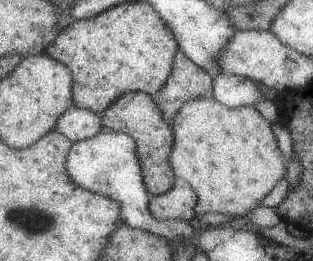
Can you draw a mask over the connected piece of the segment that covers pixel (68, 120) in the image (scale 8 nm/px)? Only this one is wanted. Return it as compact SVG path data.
M70 106L57 117L53 130L61 133L69 142L77 142L99 133L101 116L86 108Z

